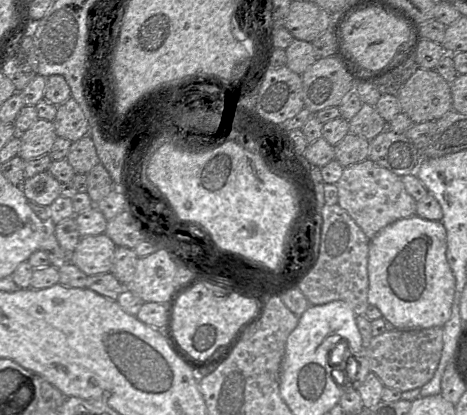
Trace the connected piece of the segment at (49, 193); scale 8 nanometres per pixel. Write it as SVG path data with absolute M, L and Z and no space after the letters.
M46 170L25 179L22 190L29 202L50 206L61 195L61 183Z

